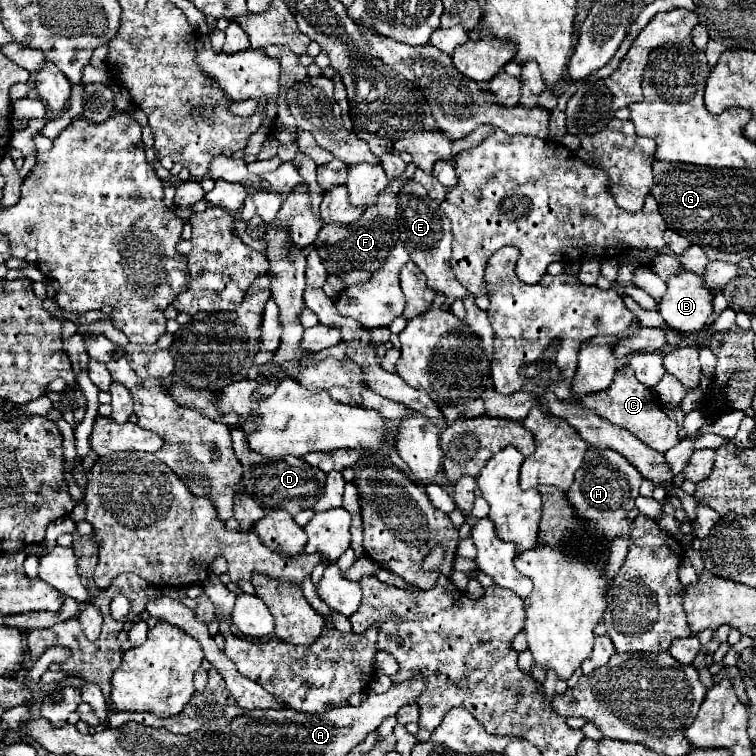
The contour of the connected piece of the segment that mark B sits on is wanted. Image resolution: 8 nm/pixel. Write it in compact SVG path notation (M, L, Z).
M680 271L666 285L668 291L658 303L664 321L680 333L700 331L714 313L714 291L704 287L704 275Z

